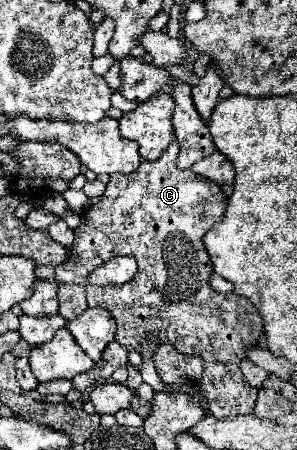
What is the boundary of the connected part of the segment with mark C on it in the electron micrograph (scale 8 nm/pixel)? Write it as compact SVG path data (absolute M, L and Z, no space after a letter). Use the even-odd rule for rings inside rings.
M173 140L157 160L143 160L137 172L111 174L111 182L107 184L103 198L81 214L81 224L75 228L73 264L57 266L57 280L65 284L85 284L89 308L105 308L113 316L117 322L115 340L121 342L121 346L141 352L147 336L153 336L159 344L173 344L183 354L201 356L203 378L199 384L207 398L211 416L233 418L251 414L257 402L257 388L245 380L239 364L247 358L245 352L257 346L263 334L263 318L247 298L237 294L219 294L209 286L211 260L203 246L203 236L221 220L227 198L215 182L195 176L191 170L179 170L175 164L177 154L179 144ZM117 256L133 256L137 260L137 274L121 286L91 284L89 274Z

